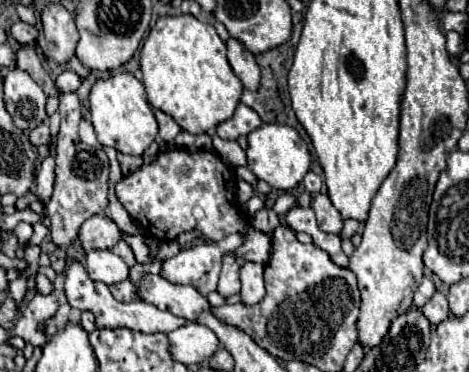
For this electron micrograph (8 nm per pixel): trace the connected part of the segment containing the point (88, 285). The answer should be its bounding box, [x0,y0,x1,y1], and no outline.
[65,260,185,334]

